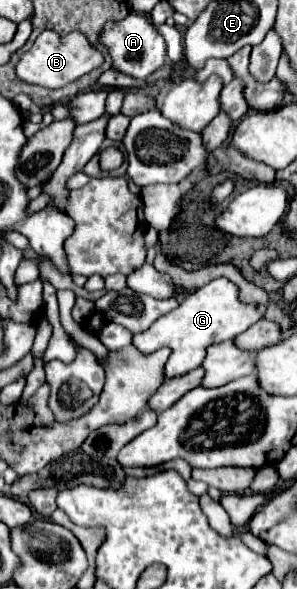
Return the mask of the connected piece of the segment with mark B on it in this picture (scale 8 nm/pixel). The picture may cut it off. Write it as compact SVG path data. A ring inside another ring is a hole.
M45 30L35 40L33 48L29 52L25 52L23 58L19 60L17 76L29 84L39 84L45 88L61 88L101 64L103 64L101 52L97 52L81 32L71 32L67 36L59 36L55 32Z

